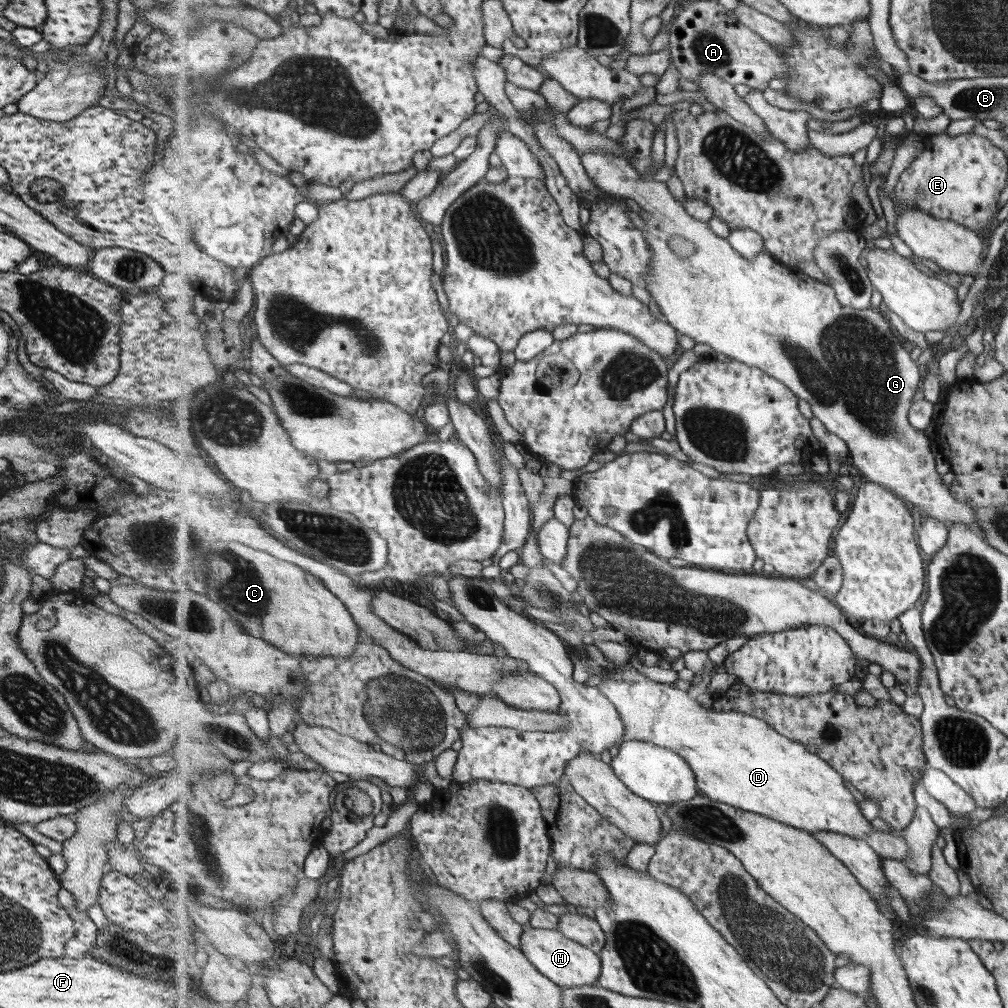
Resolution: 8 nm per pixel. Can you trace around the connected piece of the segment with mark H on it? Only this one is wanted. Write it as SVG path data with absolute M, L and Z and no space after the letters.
M525 926L522 936L522 948L527 958L553 982L560 987L587 986L600 980L602 960L600 953L583 946L580 942L565 936L558 929L537 929Z

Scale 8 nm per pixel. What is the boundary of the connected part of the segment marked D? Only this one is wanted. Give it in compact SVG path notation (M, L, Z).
M622 665L621 667L614 666L606 669L609 671L609 675L607 679L603 683L599 683L597 687L599 687L621 711L621 716L626 728L625 740L654 742L659 746L677 752L677 754L681 755L681 758L685 758L687 764L693 768L693 772L695 772L695 776L697 776L697 788L701 795L711 798L711 800L715 800L716 802L725 803L739 809L749 810L749 812L764 815L767 818L776 819L778 822L783 822L788 826L796 827L797 829L806 831L812 835L815 835L815 833L837 833L839 835L863 839L875 831L873 824L863 816L863 812L859 812L859 802L857 802L855 796L849 792L849 788L847 788L847 784L845 784L846 780L841 776L841 773L837 772L833 766L830 766L823 758L820 758L819 755L807 750L807 747L804 744L787 738L785 735L777 732L777 730L775 730L768 722L743 712L717 711L713 709L713 706L710 708L703 708L703 706L690 695L689 691L679 690L673 687L673 683L654 682L647 678L647 676L643 676L641 672L638 672L630 665Z

